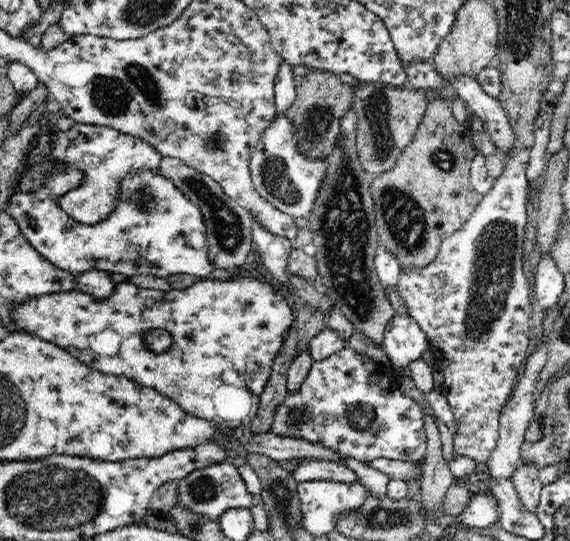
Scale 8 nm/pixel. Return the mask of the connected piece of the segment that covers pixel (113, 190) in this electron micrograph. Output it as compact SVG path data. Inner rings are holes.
M78 123L74 124L69 131L58 130L58 135L54 136L54 143L52 143L52 149L50 149L46 161L34 165L22 177L22 181L17 181L17 184L19 184L19 191L27 193L43 183L52 164L66 161L66 164L74 165L74 168L86 173L86 179L82 181L81 186L70 189L67 191L68 193L60 197L58 206L78 223L96 225L96 223L107 219L118 205L119 201L117 200L121 195L118 192L118 185L125 178L134 176L136 172L140 172L142 169L159 168L161 160L162 154L158 152L158 149L138 136L126 135L126 133L118 132L113 127L104 125Z

